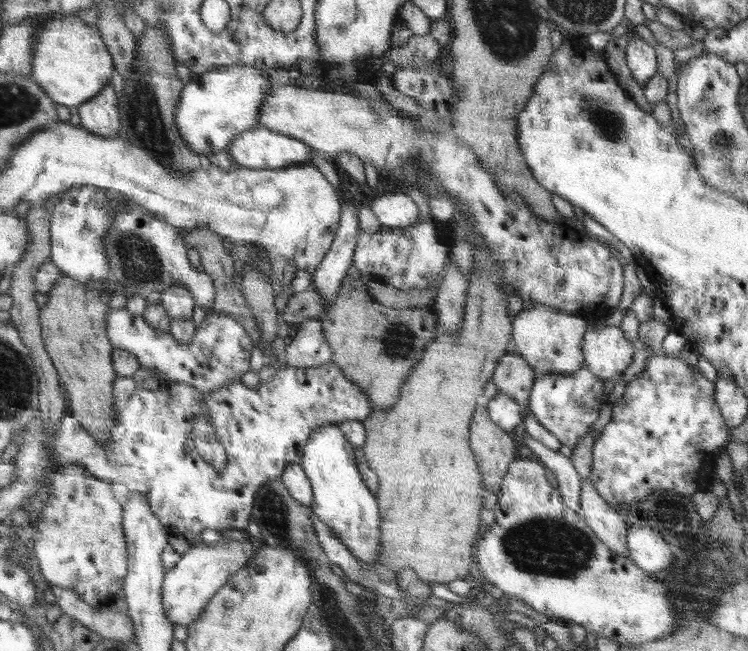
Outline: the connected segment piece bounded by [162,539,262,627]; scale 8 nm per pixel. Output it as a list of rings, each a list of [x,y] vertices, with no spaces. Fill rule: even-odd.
[[[250,539],[246,543],[232,540],[220,540],[216,545],[197,544],[191,546],[188,552],[182,554],[180,560],[168,569],[164,577],[162,597],[164,611],[172,625],[190,626],[196,622],[208,601],[227,584],[232,576],[248,561],[254,558],[262,544],[257,539]]]

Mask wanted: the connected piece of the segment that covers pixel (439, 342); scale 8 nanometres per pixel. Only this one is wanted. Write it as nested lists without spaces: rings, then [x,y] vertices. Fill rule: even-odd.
[[[480,237],[471,240],[474,248],[472,274],[467,279],[467,297],[464,318],[455,333],[438,333],[426,352],[421,354],[418,364],[411,370],[410,377],[403,385],[399,400],[391,409],[373,410],[362,421],[366,427],[367,440],[362,448],[370,466],[376,473],[381,522],[379,564],[399,571],[412,567],[418,578],[431,584],[450,583],[464,579],[472,564],[472,550],[480,532],[480,510],[482,510],[483,478],[473,450],[468,446],[468,426],[476,409],[485,405],[488,386],[492,386],[493,373],[500,358],[512,354],[515,341],[516,314],[508,306],[508,286],[504,286],[504,273],[508,271],[504,259],[481,241]]]

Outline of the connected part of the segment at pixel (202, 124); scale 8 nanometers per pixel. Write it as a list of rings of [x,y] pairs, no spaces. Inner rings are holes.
[[[227,65],[216,68],[201,75],[192,75],[192,79],[184,86],[180,97],[178,109],[175,110],[176,124],[179,124],[180,135],[183,136],[187,145],[196,154],[204,157],[213,152],[219,152],[228,147],[240,134],[258,127],[260,124],[259,112],[263,105],[264,97],[267,97],[271,89],[266,77],[267,72],[245,65]]]

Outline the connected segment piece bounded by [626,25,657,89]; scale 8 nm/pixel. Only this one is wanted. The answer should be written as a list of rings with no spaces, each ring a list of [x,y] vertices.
[[[630,25],[628,33],[632,36],[626,47],[626,62],[632,76],[643,89],[646,81],[657,74],[657,57],[654,47],[641,39],[632,28]]]

